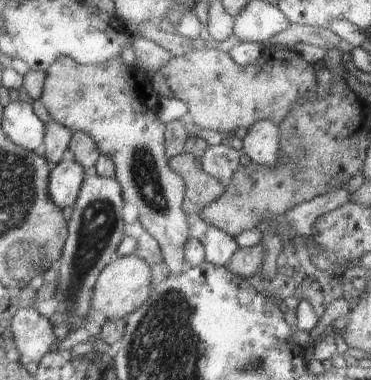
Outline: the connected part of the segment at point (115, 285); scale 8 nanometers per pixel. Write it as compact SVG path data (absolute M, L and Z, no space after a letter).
M132 253L113 259L98 277L92 291L92 309L99 310L105 319L119 319L139 309L152 294L152 267L145 258Z

